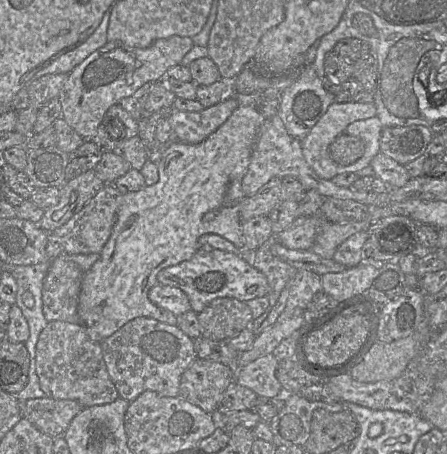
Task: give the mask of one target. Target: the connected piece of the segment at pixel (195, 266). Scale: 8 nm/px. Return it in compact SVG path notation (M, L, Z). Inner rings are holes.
M202 247L191 259L162 269L157 274L157 282L183 290L189 298L191 309L196 313L200 313L215 298L248 301L267 296L269 291L267 278L262 272L239 255L212 247Z

